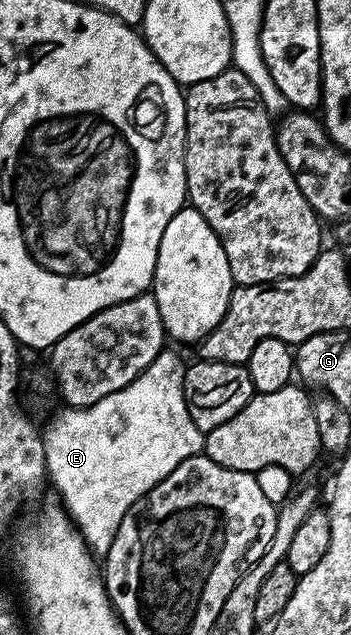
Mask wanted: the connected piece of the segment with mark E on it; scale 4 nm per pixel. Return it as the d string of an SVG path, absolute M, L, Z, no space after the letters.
M163 350L147 366L146 371L142 372L132 382L128 382L128 386L116 390L116 394L108 394L108 398L100 398L100 402L93 408L63 407L63 412L56 413L51 418L50 424L42 432L49 483L52 488L54 484L55 490L58 491L59 498L57 497L57 499L60 501L61 507L66 509L67 516L74 521L74 526L78 529L79 535L82 536L86 547L94 553L95 557L105 557L106 552L112 546L112 540L116 538L116 530L120 530L120 522L124 522L124 514L128 514L128 510L135 502L144 498L144 494L148 494L148 490L152 490L152 486L156 486L164 478L168 478L168 474L172 474L172 470L176 470L176 466L180 466L180 462L184 462L189 456L199 455L203 451L204 434L196 426L196 422L192 422L192 418L188 414L188 406L184 402L185 373L186 364L184 360L181 360L176 353L170 352L170 350Z

